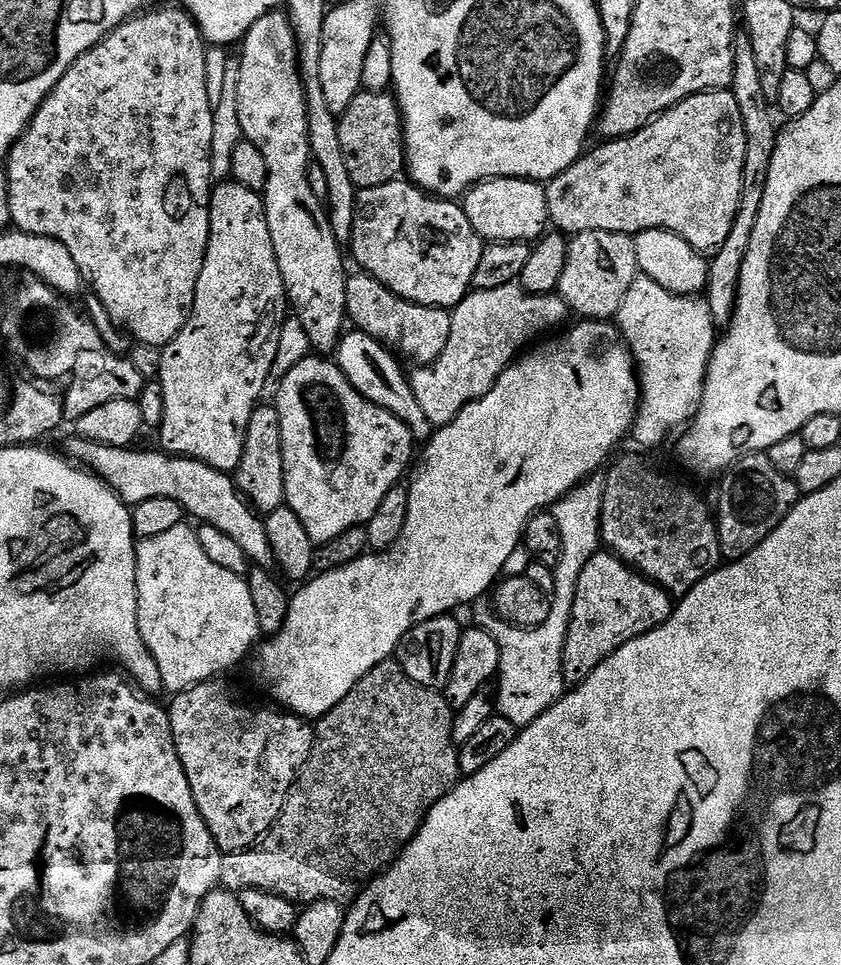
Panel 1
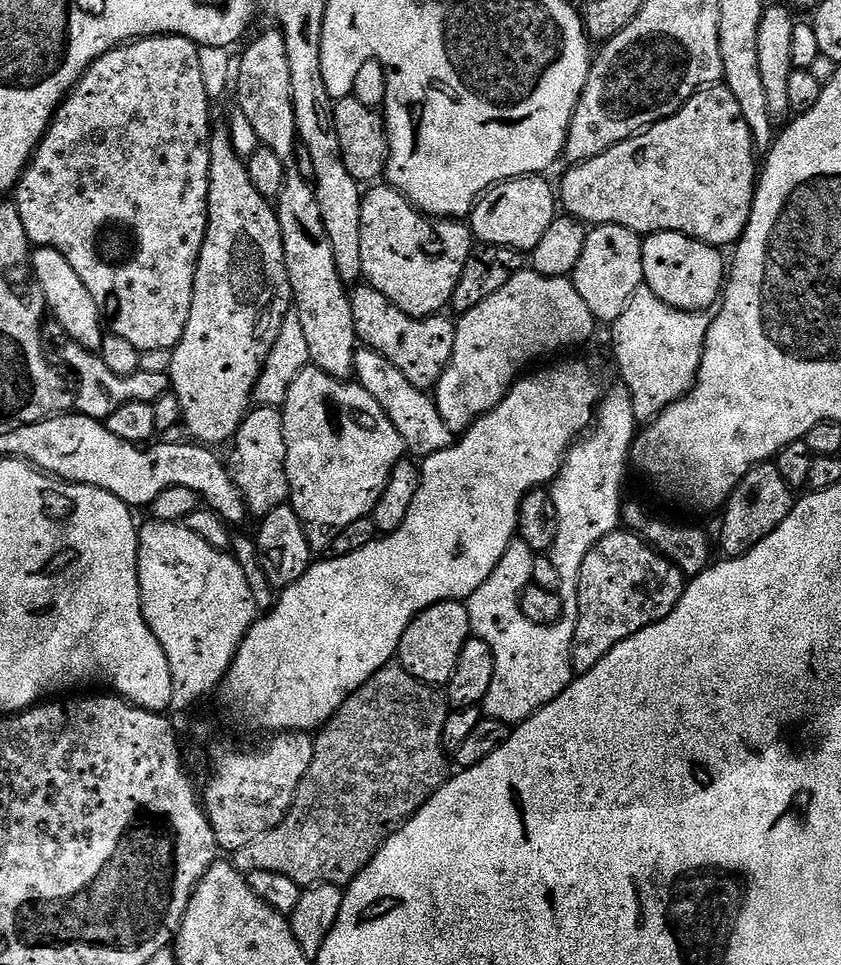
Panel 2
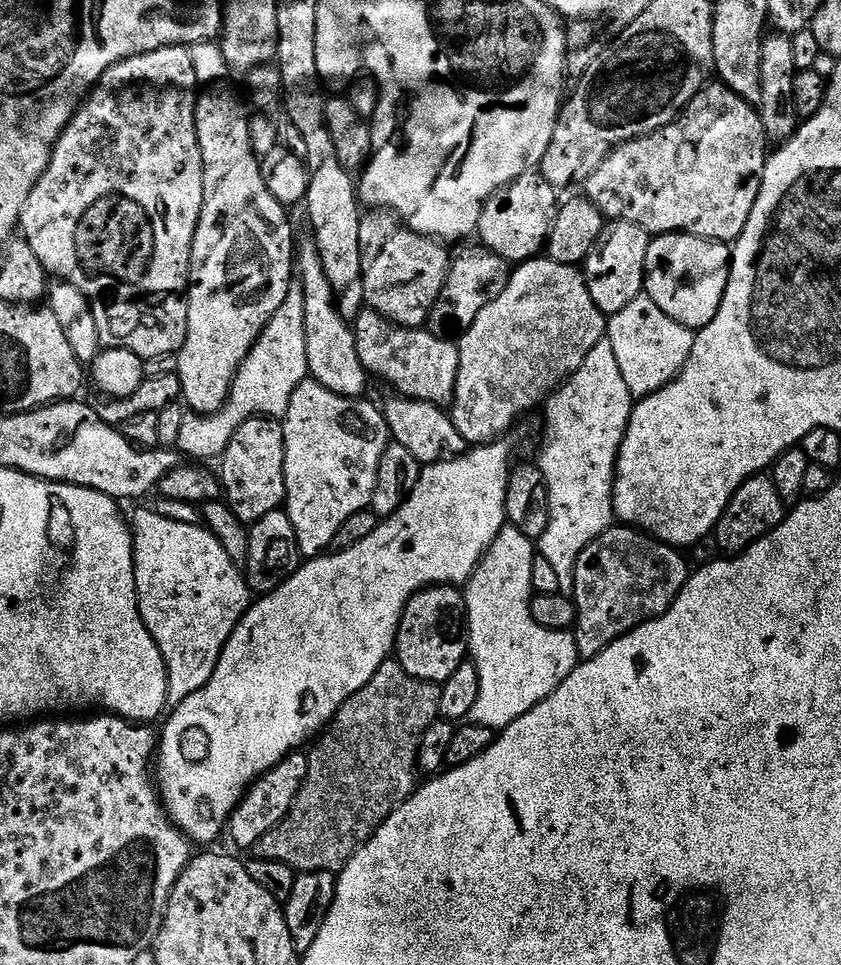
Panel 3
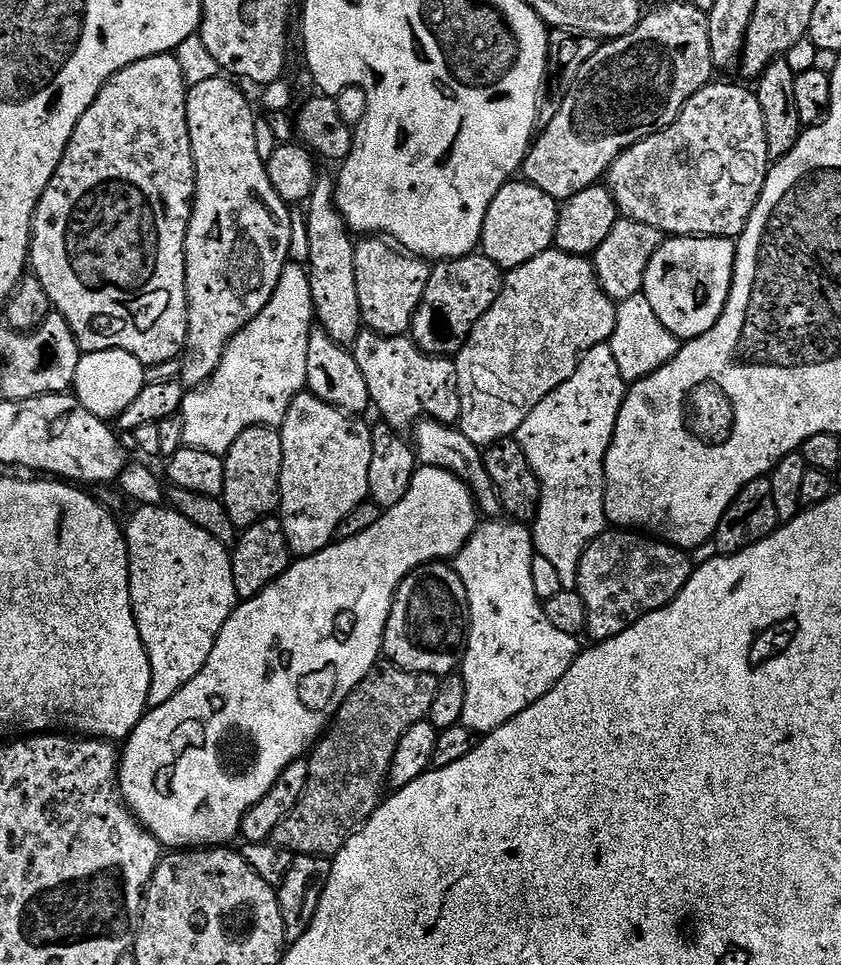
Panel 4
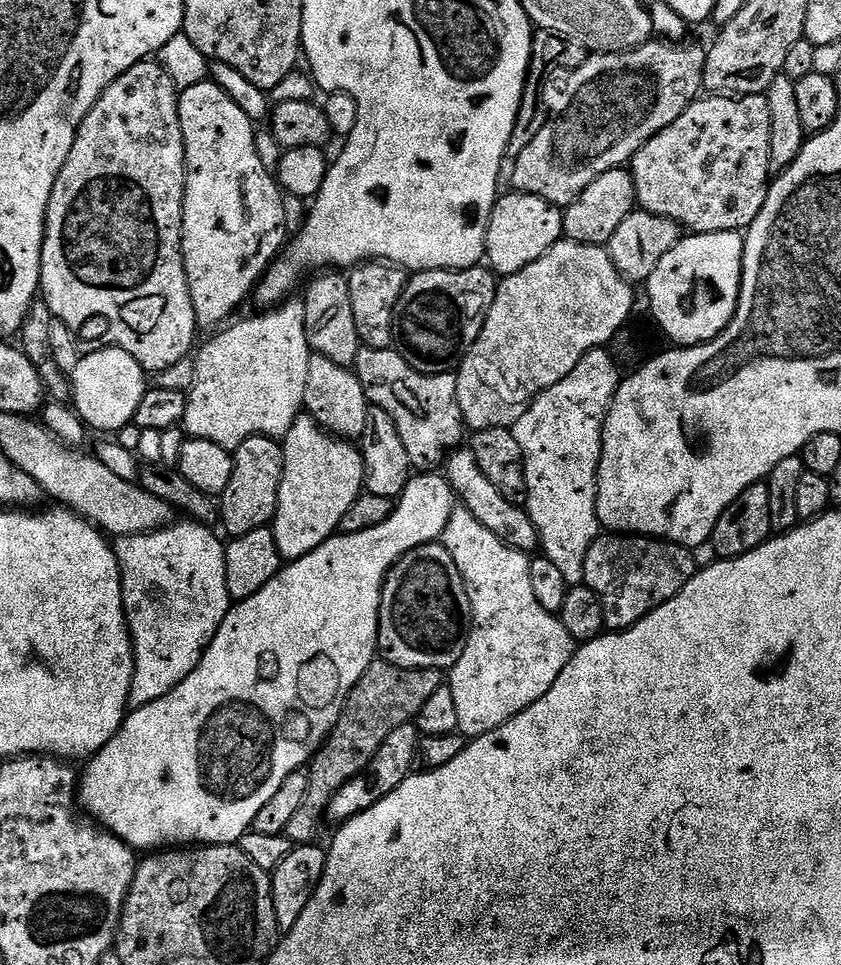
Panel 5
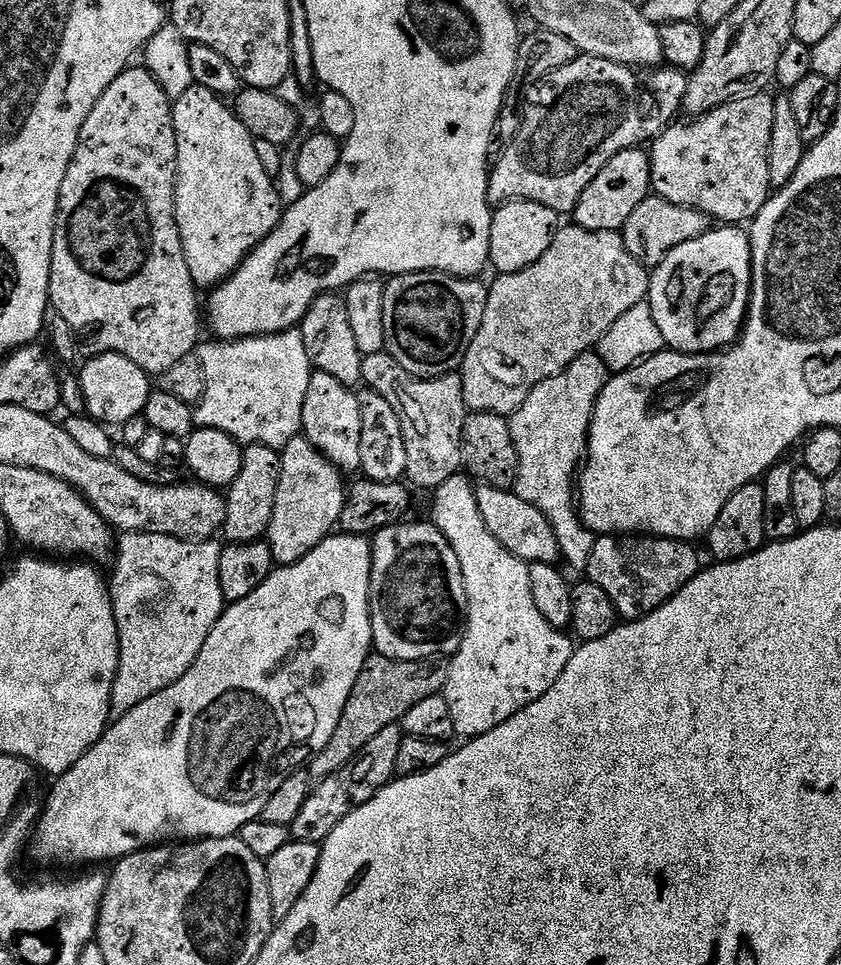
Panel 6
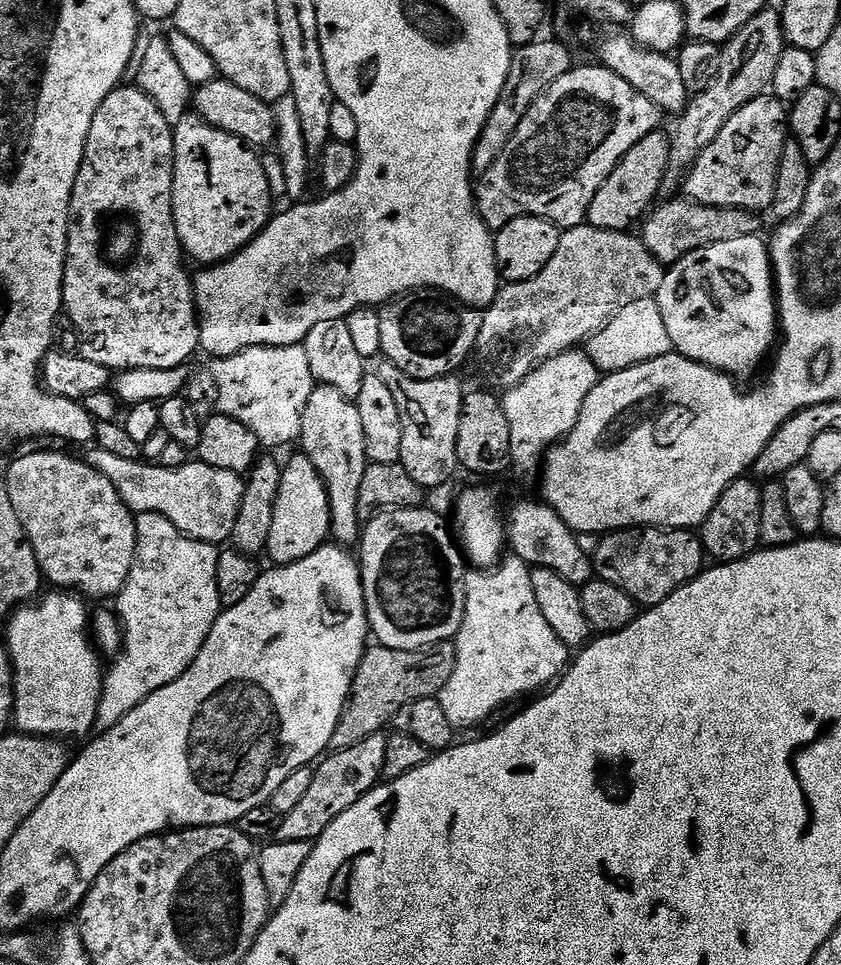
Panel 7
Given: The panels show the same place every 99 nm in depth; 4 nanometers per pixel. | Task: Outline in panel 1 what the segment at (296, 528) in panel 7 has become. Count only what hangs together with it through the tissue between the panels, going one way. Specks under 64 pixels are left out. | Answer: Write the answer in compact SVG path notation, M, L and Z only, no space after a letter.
M309 354L285 376L279 377L278 384L280 389L276 392L274 406L282 422L286 506L298 514L315 545L330 542L330 538L338 538L338 534L346 534L351 528L367 526L370 518L374 518L374 510L382 506L382 498L403 481L400 479L404 471L406 476L413 463L412 431L394 418L394 414L382 410L382 406L374 406L374 402L362 398L339 366L323 355Z

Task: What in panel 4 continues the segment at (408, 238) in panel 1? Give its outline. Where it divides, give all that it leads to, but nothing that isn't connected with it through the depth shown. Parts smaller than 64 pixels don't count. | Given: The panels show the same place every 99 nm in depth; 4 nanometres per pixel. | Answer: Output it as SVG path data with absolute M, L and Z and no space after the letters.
M384 238L361 240L364 241L356 244L354 254L354 282L358 282L363 327L383 336L403 336L412 327L412 318L428 285L432 273L429 261L393 246Z

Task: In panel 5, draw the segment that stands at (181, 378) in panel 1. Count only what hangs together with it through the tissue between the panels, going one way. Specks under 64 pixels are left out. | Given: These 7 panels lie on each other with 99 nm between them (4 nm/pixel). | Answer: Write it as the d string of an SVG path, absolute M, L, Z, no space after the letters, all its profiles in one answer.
M207 78L181 91L178 114L184 135L184 164L188 168L184 175L184 269L197 325L201 329L215 329L225 323L223 320L235 308L243 306L247 296L249 299L253 295L272 261L284 251L290 236L288 216L284 213L285 197L275 175L258 158L254 123L219 85Z

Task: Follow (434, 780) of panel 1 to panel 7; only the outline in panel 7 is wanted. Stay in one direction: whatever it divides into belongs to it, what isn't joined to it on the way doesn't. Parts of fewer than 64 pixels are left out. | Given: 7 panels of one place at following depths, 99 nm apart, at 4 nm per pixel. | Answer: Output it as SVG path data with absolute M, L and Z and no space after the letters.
M451 643L434 644L431 648L420 648L416 652L403 652L372 646L365 651L362 662L352 680L348 700L342 706L338 726L334 726L331 747L339 750L349 748L370 734L384 732L395 721L398 710L418 698L436 698L450 674L454 674L456 650Z

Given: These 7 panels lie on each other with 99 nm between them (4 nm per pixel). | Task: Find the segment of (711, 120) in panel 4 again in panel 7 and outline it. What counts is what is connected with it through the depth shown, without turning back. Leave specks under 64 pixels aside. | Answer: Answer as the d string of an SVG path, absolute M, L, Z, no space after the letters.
M765 94L746 102L718 130L714 140L702 150L683 177L687 199L715 208L741 208L753 214L759 214L763 208L771 209L785 139L786 108L775 95Z

